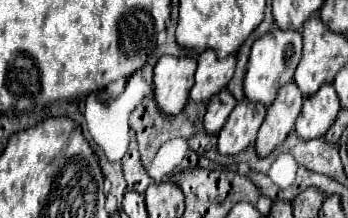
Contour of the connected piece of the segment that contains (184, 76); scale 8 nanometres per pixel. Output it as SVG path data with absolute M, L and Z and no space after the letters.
M161 56L153 70L155 100L159 108L167 114L177 114L183 110L189 90L193 86L193 74L197 60L191 56Z

